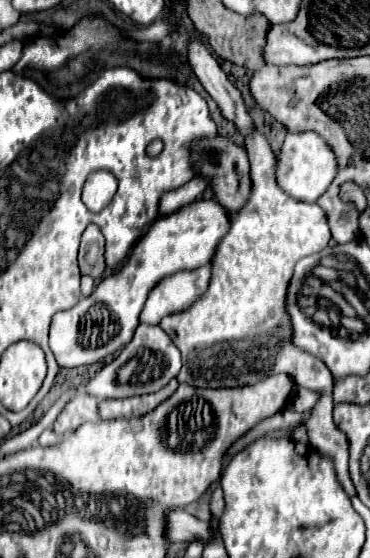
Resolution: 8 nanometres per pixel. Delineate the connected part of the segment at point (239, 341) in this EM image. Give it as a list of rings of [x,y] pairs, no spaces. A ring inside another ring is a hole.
[[[255,133],[251,141],[245,141],[245,149],[251,161],[251,181],[253,193],[251,201],[239,211],[231,213],[231,233],[219,243],[213,263],[213,277],[207,293],[191,309],[183,313],[169,315],[161,321],[163,331],[181,351],[183,367],[177,375],[179,383],[189,383],[193,387],[243,387],[271,373],[289,375],[299,387],[311,391],[331,391],[331,373],[321,359],[311,353],[297,349],[293,345],[293,327],[287,313],[287,289],[293,277],[293,267],[299,259],[323,251],[331,239],[327,215],[319,205],[309,205],[289,197],[275,179],[277,159],[261,133]]]

